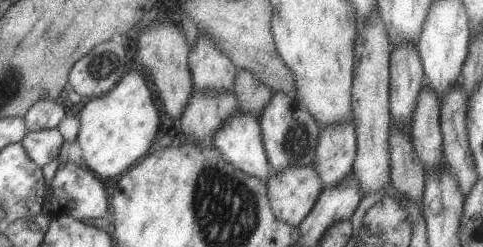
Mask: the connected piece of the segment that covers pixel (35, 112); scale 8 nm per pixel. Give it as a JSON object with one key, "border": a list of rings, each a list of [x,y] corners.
{"border":[[[37,100],[23,114],[26,130],[39,131],[57,128],[58,123],[63,119],[65,109],[65,105],[59,105],[54,101]]]}

